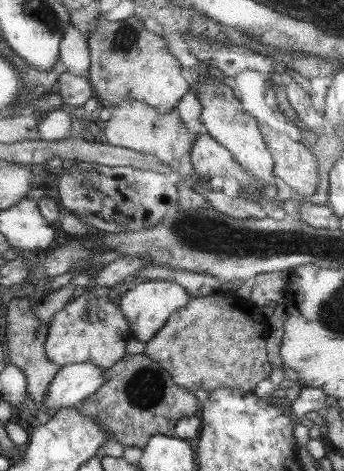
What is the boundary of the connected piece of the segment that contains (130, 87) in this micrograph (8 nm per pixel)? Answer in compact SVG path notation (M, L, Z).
M98 17L87 43L91 60L87 78L95 96L110 103L110 107L135 100L166 114L177 108L190 90L188 81L182 77L182 67L178 59L170 55L166 41L150 33L139 17L114 22Z

